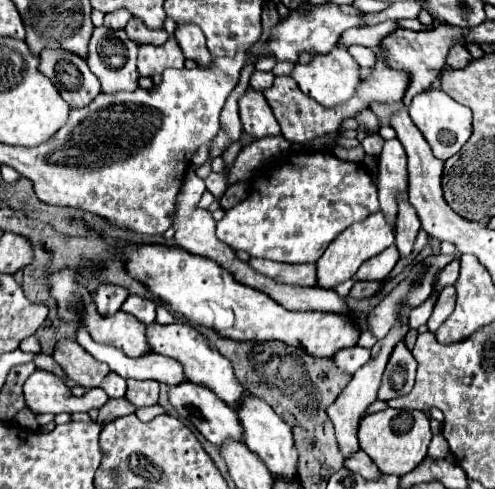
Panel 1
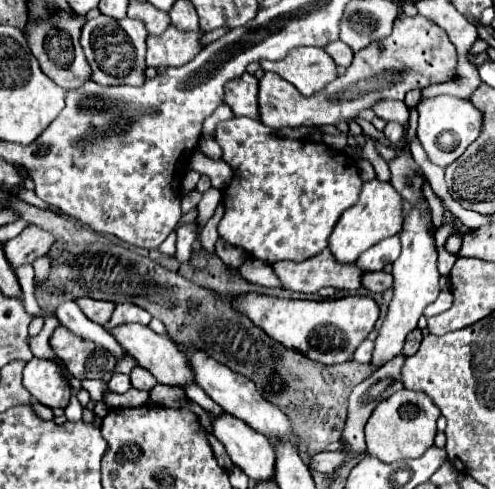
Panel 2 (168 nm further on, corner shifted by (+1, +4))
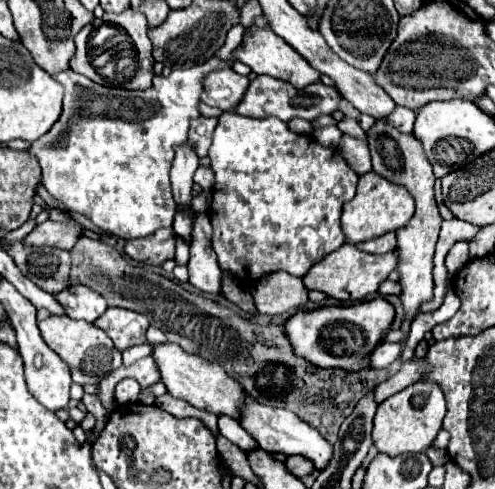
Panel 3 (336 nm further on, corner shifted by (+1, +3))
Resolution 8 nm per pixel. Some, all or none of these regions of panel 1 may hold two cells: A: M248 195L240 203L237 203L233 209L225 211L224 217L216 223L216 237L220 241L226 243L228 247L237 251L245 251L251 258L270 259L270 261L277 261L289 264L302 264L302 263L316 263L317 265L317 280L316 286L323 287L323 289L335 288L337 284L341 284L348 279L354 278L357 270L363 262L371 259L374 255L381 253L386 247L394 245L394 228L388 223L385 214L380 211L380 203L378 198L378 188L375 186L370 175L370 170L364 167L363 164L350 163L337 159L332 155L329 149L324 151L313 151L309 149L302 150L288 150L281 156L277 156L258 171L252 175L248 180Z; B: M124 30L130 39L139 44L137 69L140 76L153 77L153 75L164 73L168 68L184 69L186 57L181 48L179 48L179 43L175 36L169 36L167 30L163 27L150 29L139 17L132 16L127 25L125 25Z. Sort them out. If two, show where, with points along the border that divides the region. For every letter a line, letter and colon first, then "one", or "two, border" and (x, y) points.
A: two, border (379, 211), (371, 212), (361, 221), (352, 222), (347, 226), (324, 249), (316, 262)
B: two, border (169, 38), (157, 45), (150, 43), (141, 43), (139, 45)

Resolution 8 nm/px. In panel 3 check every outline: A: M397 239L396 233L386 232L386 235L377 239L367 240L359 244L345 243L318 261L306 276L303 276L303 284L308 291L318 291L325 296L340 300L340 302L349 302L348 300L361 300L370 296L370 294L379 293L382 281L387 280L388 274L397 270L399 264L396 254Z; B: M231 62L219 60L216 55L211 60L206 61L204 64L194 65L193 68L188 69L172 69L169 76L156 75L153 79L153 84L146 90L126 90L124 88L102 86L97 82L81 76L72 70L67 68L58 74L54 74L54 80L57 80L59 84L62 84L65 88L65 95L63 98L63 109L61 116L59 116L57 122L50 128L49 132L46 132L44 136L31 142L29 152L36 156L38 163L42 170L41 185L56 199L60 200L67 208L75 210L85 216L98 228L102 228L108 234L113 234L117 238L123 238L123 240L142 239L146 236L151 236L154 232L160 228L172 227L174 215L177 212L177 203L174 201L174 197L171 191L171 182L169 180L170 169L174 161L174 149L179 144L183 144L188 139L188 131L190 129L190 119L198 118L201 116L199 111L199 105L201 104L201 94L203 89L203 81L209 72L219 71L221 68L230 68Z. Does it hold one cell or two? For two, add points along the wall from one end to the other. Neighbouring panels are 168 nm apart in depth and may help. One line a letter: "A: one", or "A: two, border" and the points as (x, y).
A: two, border (354, 245), (368, 253), (383, 254), (395, 251)
B: one

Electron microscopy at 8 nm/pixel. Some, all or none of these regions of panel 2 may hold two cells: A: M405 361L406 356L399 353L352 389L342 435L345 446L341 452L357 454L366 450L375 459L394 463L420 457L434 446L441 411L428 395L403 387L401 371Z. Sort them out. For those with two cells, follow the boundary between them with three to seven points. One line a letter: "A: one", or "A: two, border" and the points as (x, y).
A: two, border (404, 388), (383, 399), (369, 414), (364, 426), (365, 449)

